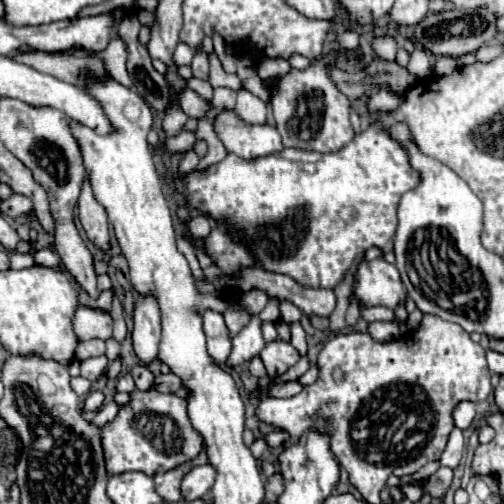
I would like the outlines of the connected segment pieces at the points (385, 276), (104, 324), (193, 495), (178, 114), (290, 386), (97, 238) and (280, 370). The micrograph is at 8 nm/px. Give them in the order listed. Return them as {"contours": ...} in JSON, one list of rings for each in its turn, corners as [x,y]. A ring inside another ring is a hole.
{"contours":[[[[382,258],[360,262],[358,266],[358,284],[354,294],[366,306],[386,306],[390,310],[406,302],[406,290],[400,282],[400,274],[394,264],[388,264]]],[[[78,306],[78,310],[74,312],[72,324],[74,324],[74,332],[78,340],[92,340],[92,338],[108,340],[112,336],[110,314],[102,314],[84,306]]],[[[210,464],[204,466],[196,466],[192,468],[192,472],[188,472],[188,476],[184,476],[182,484],[180,484],[180,492],[182,492],[182,500],[196,500],[202,498],[214,484],[216,472]]],[[[172,104],[170,110],[168,110],[166,116],[164,116],[164,132],[166,132],[166,136],[176,136],[176,134],[180,134],[186,120],[188,120],[186,114],[184,114],[178,106]]],[[[298,380],[294,382],[280,382],[280,384],[274,384],[270,388],[270,396],[276,396],[276,398],[290,398],[290,396],[296,396],[302,392],[302,384]]],[[[84,180],[80,198],[78,198],[78,216],[80,222],[90,238],[90,242],[94,242],[98,248],[106,250],[108,244],[108,214],[104,210],[104,206],[94,198],[92,194],[92,186],[90,180]]],[[[274,340],[274,342],[266,344],[264,350],[260,352],[260,358],[266,366],[270,380],[274,380],[276,376],[282,376],[288,368],[292,368],[300,360],[294,346],[284,340]]]]}

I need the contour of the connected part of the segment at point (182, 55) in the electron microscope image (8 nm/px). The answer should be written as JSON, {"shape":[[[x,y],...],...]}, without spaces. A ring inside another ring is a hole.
{"shape":[[[178,44],[176,50],[174,50],[172,60],[174,60],[176,66],[190,66],[192,64],[192,56],[194,56],[192,48],[188,48],[186,44]]]}

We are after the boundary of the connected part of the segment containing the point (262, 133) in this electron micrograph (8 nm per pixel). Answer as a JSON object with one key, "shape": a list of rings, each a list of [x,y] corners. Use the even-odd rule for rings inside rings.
{"shape":[[[222,110],[214,116],[214,130],[228,152],[240,158],[260,158],[284,148],[280,132],[268,124],[248,124],[234,110]]]}

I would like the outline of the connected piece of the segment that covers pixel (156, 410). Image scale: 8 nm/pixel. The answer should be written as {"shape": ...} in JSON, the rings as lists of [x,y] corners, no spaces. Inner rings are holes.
{"shape":[[[150,388],[146,392],[134,390],[130,404],[122,406],[118,416],[102,428],[102,446],[108,474],[136,470],[154,476],[194,460],[202,452],[202,438],[188,420],[186,398],[160,394]]]}

